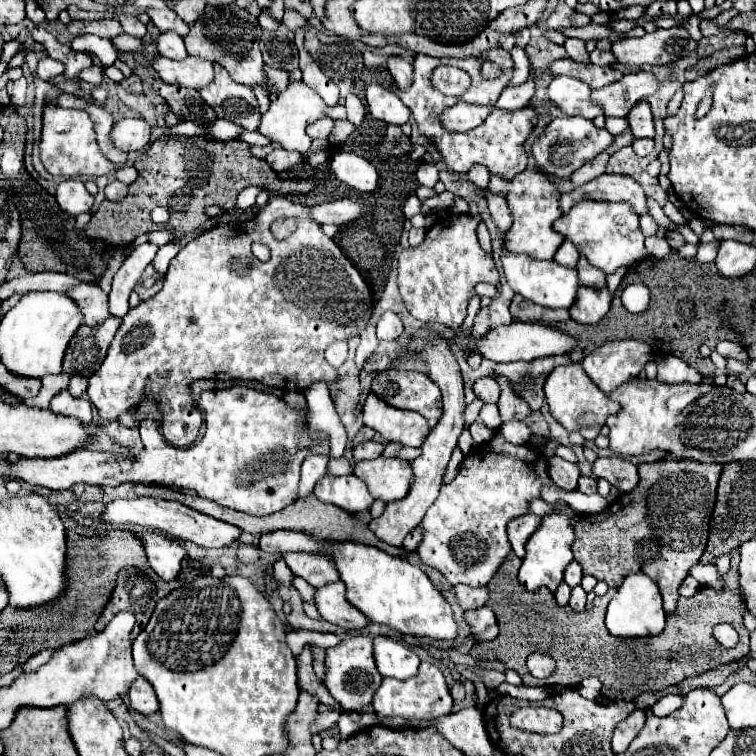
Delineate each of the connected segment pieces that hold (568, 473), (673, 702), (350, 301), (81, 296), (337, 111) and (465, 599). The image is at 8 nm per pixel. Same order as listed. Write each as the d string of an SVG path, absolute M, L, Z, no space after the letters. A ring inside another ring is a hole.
M550 457L548 459L548 469L550 469L550 477L560 483L560 487L564 489L576 489L576 483L578 483L578 467L576 463L570 463L562 457Z
M668 693L668 695L662 695L662 697L650 707L650 711L652 711L656 717L666 717L666 715L670 715L672 711L676 711L680 705L682 705L682 697Z
M270 195L270 201L252 217L248 219L246 223L220 223L208 231L204 231L200 237L192 239L190 243L186 243L178 255L172 259L170 263L170 269L164 277L164 287L148 301L142 301L136 309L130 309L124 317L122 317L122 325L108 349L108 355L102 363L102 367L90 377L88 381L88 397L90 397L90 403L98 409L98 415L104 419L104 421L114 421L122 411L130 409L132 405L136 405L142 397L158 397L158 403L160 403L160 409L162 409L162 423L164 423L164 439L174 445L174 447L190 447L198 433L200 433L200 425L202 425L202 415L198 409L190 409L190 383L194 379L218 379L218 381L234 381L234 379L240 379L240 381L258 381L266 387L278 387L278 389L286 389L286 391L304 391L308 389L310 385L314 383L326 383L328 387L332 387L332 383L338 383L340 375L334 367L330 367L324 359L324 349L334 343L336 339L350 339L350 337L356 337L360 333L360 329L366 327L366 323L370 321L370 315L372 315L372 293L366 285L366 281L362 279L360 271L354 267L354 263L344 255L344 251L338 247L338 243L330 237L324 235L320 223L312 221L312 217L308 217L308 207L304 205L296 205L292 203L288 197L284 195ZM280 217L302 217L298 229L284 241L276 241L270 233L270 223L274 223L276 219ZM258 241L266 247L270 247L272 255L270 255L270 261L262 263L254 257L252 253L252 243Z
M82 283L66 293L82 309L84 325L96 327L96 325L102 325L108 317L112 317L108 311L108 295L96 283Z
M292 81L278 97L276 101L270 103L270 109L262 115L262 123L260 127L256 129L260 135L268 137L270 141L274 143L280 143L282 149L288 149L288 151L298 151L298 153L306 153L310 149L310 143L312 139L306 135L306 127L310 123L314 123L318 117L322 117L324 113L326 115L332 115L336 119L342 119L342 105L336 105L336 107L326 107L324 101L312 91L308 89L302 81Z
M456 585L454 587L456 597L464 609L478 609L486 605L488 601L488 589L486 587L468 587L468 585Z

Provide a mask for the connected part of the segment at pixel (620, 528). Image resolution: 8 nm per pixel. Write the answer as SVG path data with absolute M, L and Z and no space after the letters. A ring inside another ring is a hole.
M662 459L654 463L644 463L638 467L640 483L634 491L622 495L600 515L580 515L574 521L576 539L572 543L574 559L582 565L584 575L592 575L598 581L606 581L608 587L620 587L626 575L644 573L658 587L664 597L664 611L674 613L676 603L680 599L678 587L688 577L690 569L700 561L706 543L708 543L708 527L716 501L716 485L720 479L722 465L702 465L688 459ZM608 543L614 543L614 555L602 557Z

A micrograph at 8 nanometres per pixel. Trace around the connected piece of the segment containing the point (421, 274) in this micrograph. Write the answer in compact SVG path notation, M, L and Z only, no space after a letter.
M454 215L454 221L434 225L424 243L414 249L404 249L398 259L398 285L406 309L424 323L442 323L458 329L466 319L468 299L474 295L478 281L498 281L498 269L486 255L476 237L480 217Z

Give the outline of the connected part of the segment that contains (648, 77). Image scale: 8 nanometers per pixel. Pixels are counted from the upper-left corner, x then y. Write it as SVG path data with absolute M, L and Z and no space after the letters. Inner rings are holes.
M640 71L624 75L620 81L592 91L592 101L602 107L604 117L626 117L634 103L654 95L658 81L652 73Z

